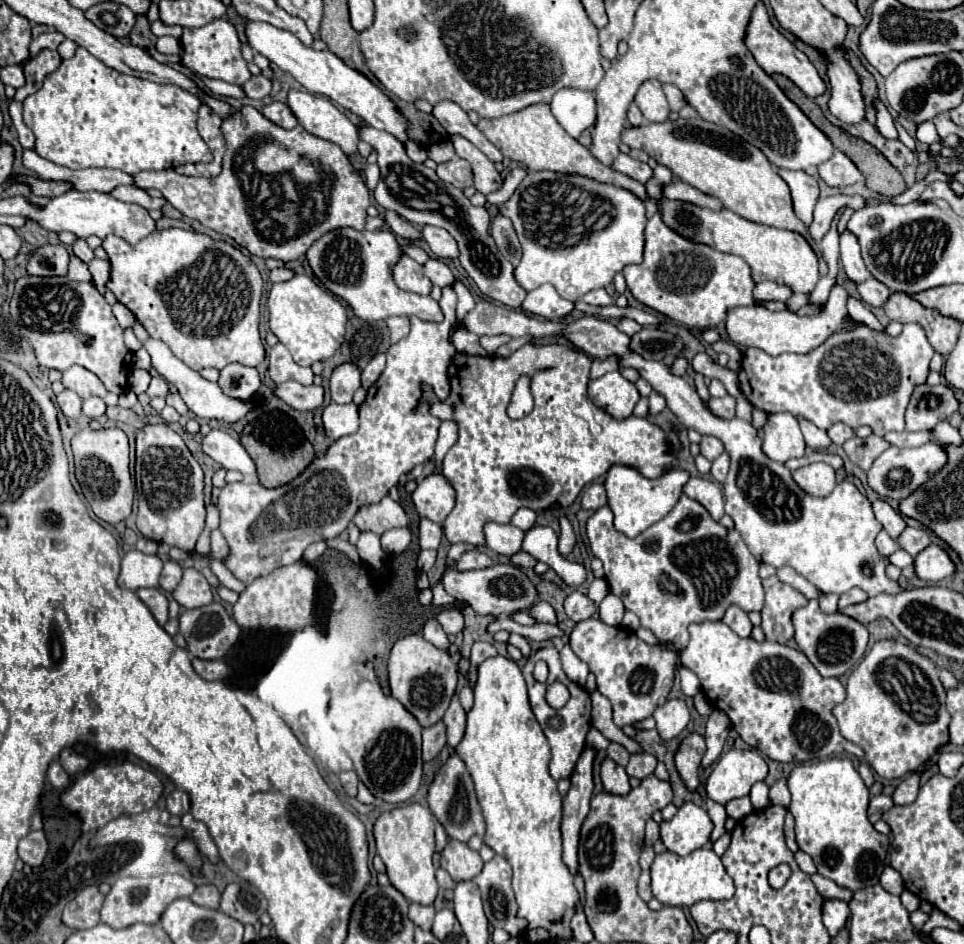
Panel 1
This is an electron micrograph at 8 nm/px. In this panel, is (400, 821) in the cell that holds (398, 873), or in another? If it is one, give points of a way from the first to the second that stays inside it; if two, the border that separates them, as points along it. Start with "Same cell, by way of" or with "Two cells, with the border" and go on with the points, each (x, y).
Same cell, by way of (396, 847)

